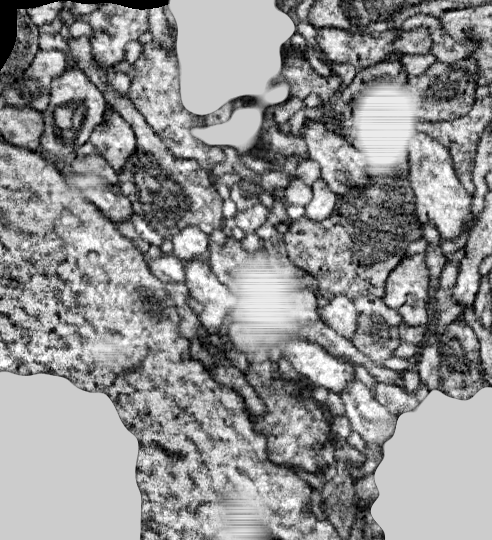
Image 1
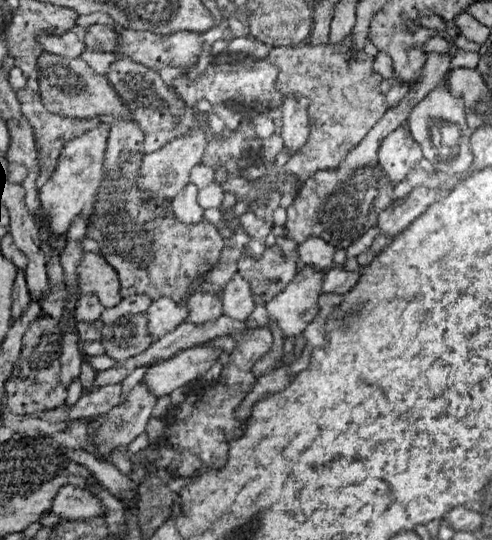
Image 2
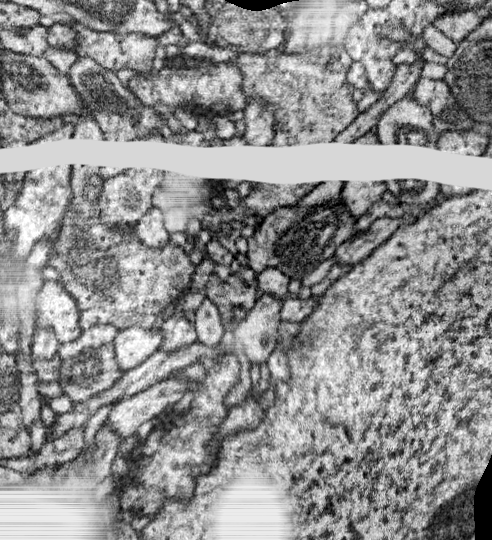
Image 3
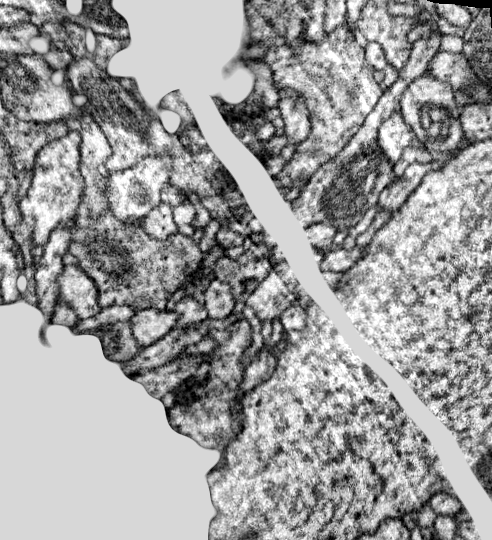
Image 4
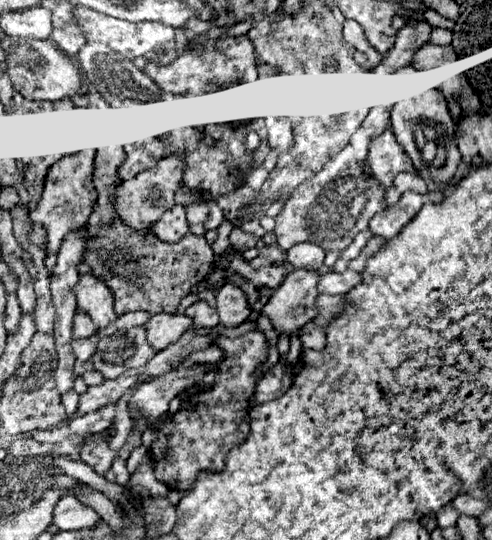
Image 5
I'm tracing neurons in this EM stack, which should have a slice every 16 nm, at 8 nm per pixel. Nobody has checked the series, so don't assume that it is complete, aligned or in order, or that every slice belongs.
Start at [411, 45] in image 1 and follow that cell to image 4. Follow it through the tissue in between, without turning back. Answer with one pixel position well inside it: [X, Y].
[51, 31]

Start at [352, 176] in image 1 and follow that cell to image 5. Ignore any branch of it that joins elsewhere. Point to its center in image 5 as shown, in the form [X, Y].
[141, 202]

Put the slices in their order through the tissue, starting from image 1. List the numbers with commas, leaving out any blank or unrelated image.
1, 2, 3, 4, 5

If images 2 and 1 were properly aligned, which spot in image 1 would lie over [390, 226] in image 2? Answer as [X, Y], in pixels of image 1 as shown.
[117, 212]

